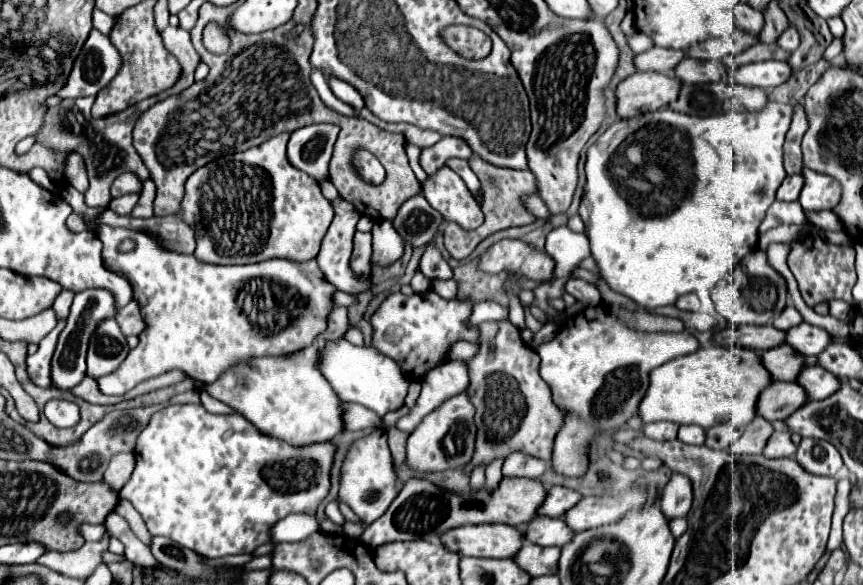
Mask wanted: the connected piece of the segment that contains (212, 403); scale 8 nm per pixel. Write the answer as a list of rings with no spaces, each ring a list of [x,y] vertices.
[[[200,385],[198,391],[200,391],[200,401],[202,401],[202,405],[206,407],[206,411],[210,411],[210,413],[220,413],[220,415],[224,415],[224,413],[234,413],[234,409],[230,409],[228,405],[216,401],[214,397],[210,397],[210,395],[206,393],[206,385]]]

